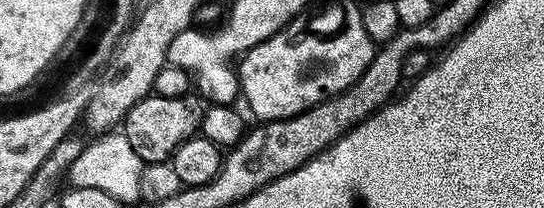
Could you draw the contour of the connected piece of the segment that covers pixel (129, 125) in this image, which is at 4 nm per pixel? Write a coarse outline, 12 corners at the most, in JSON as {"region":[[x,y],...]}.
{"region":[[194,93],[137,101],[121,131],[144,164],[200,130]]}

